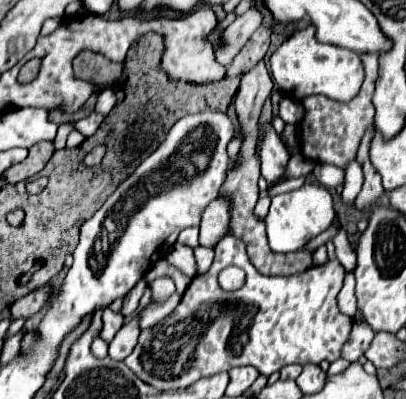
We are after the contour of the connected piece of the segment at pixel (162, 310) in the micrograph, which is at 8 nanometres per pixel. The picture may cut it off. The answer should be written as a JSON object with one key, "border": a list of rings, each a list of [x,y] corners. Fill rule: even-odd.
{"border":[[[174,295],[174,297],[170,297],[164,305],[148,307],[148,309],[142,313],[140,329],[144,329],[144,327],[152,327],[152,325],[156,325],[158,321],[162,321],[164,317],[168,317],[168,315],[176,309],[176,305],[178,305],[178,303],[180,303],[180,297],[178,297],[178,295]]]}

